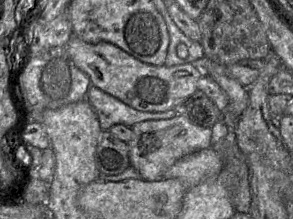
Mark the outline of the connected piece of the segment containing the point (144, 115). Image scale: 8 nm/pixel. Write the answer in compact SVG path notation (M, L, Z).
M94 85L89 86L85 99L96 112L102 130L109 130L115 124L132 127L138 122L170 119L178 115L173 108L163 112L145 112L134 109Z

